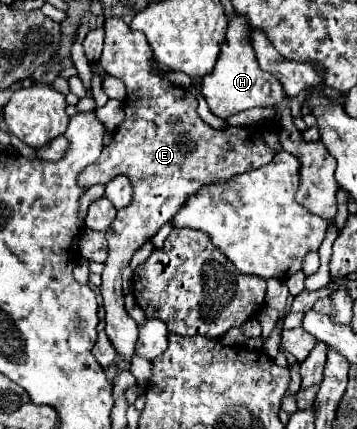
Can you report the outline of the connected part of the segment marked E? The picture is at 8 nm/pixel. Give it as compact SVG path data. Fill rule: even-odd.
M111 16L105 20L103 24L105 28L105 46L103 46L103 54L99 58L101 66L115 78L121 78L127 86L127 98L125 98L125 120L117 126L115 134L113 134L113 142L111 146L107 146L103 150L103 154L99 156L97 162L93 162L91 166L87 166L87 170L83 170L79 174L79 186L83 186L85 190L95 184L106 185L115 176L125 174L127 178L131 178L133 184L133 200L127 208L119 210L115 216L115 222L107 228L107 242L109 242L109 256L105 260L105 270L103 270L103 282L101 282L101 296L103 296L103 308L107 312L105 316L105 332L111 340L111 344L115 346L117 354L123 360L131 360L131 356L135 354L135 342L137 342L137 322L127 314L125 306L123 306L123 290L121 290L121 270L123 266L131 260L133 252L153 234L157 234L157 230L169 222L175 216L175 210L179 210L179 206L183 206L183 202L187 202L187 198L191 198L191 194L199 194L199 190L203 186L209 184L219 184L225 180L231 180L233 176L241 174L241 172L249 172L253 168L259 168L263 164L267 164L273 156L275 150L271 150L261 136L253 134L251 128L225 128L225 130L215 130L209 124L205 124L199 114L195 112L197 108L197 100L177 88L175 84L169 82L167 74L161 72L155 62L153 62L153 54L151 54L151 46L145 38L143 32L133 32L121 18Z

